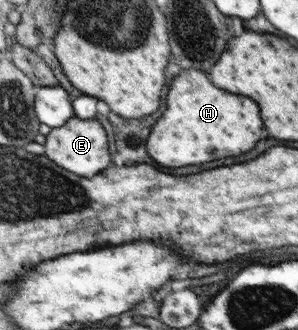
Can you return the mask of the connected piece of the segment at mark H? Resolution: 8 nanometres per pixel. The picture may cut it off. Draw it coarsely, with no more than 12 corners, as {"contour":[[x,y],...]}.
{"contour":[[178,74],[148,154],[192,166],[244,154],[254,100]]}

